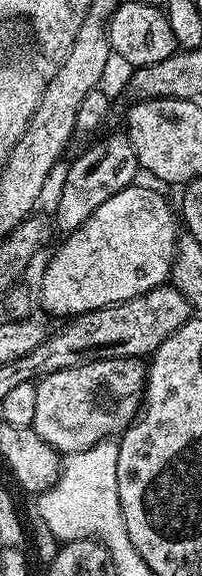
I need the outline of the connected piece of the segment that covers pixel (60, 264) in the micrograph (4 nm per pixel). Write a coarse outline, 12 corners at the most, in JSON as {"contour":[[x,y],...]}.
{"contour":[[134,184],[53,254],[35,294],[76,316],[166,285],[179,214]]}

